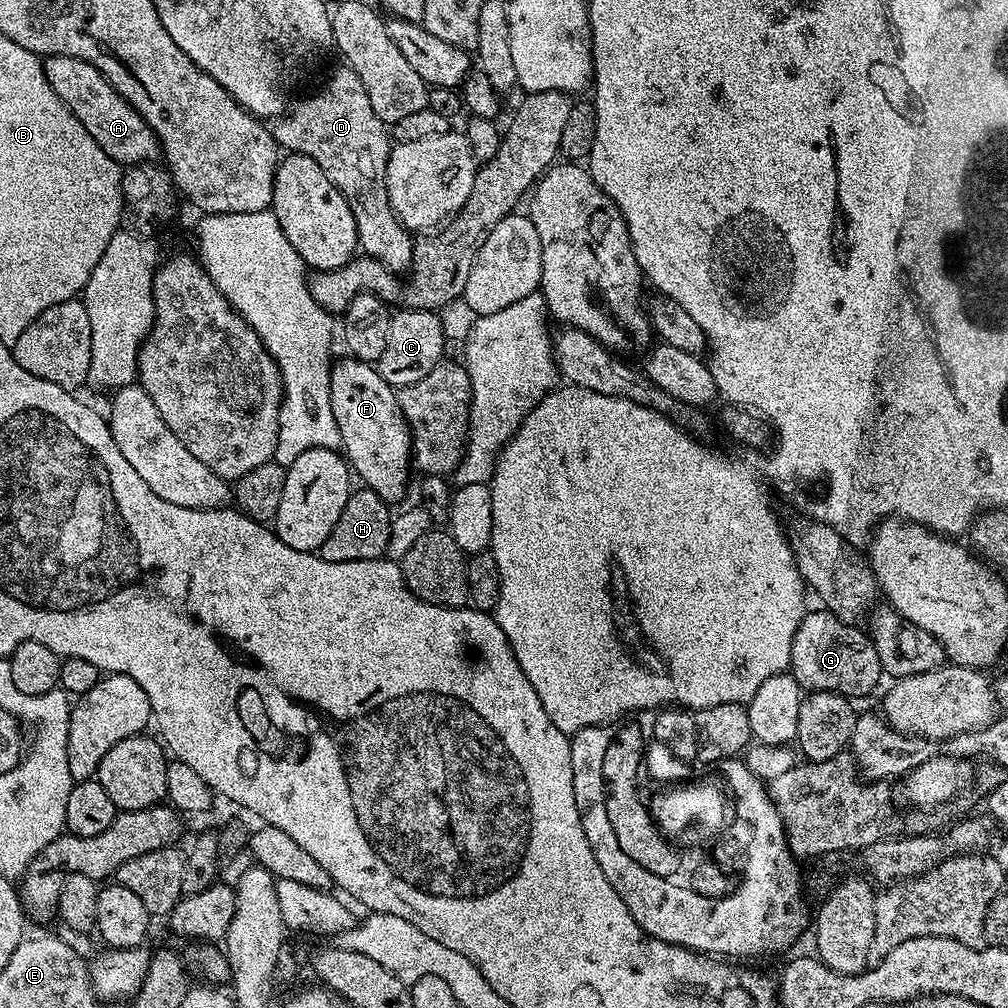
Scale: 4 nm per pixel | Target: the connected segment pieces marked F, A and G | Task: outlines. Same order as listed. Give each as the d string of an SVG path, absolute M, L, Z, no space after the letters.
M345 355L345 360L337 359L330 374L330 410L334 410L334 422L338 422L338 434L343 455L351 471L361 476L363 487L373 488L383 500L395 502L404 496L408 488L408 467L413 467L412 438L408 435L408 423L398 406L397 389L385 382L382 374L369 361L357 360Z
M49 56L44 60L44 73L46 82L50 82L50 90L58 94L66 110L70 110L70 114L86 126L90 138L94 138L94 142L98 142L98 146L102 146L102 150L106 150L116 164L129 166L161 159L160 141L142 114L138 114L138 110L134 110L134 106L130 106L126 98L122 98L122 94L106 82L103 74L90 66L90 62L82 62L82 58L77 56Z
M819 610L820 612L805 611L802 622L794 634L794 646L790 650L792 659L790 671L801 689L813 692L837 692L839 696L857 698L872 692L876 683L882 680L878 653L869 637L859 632L859 627L842 622L833 612Z

